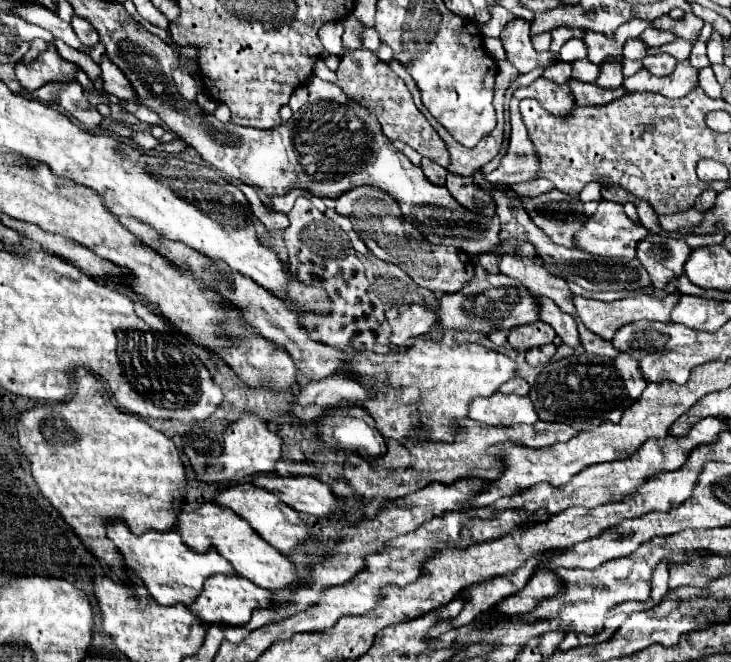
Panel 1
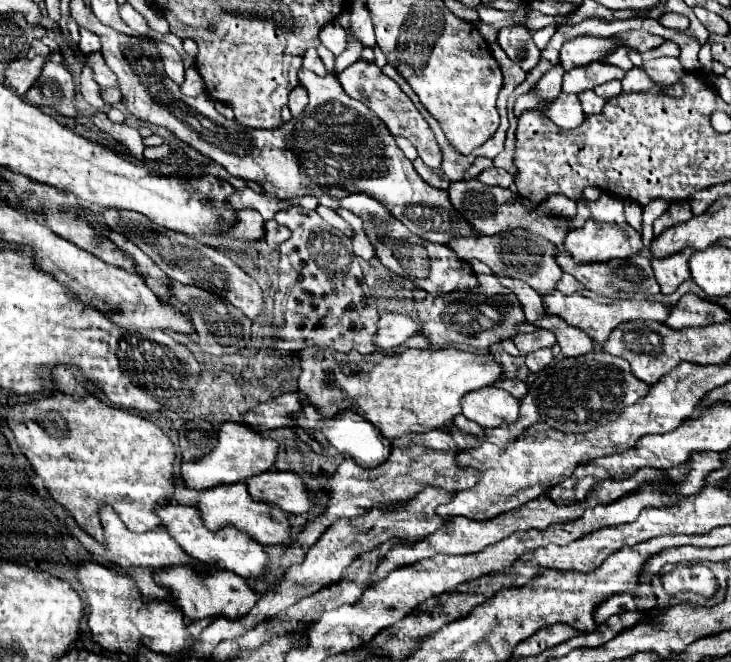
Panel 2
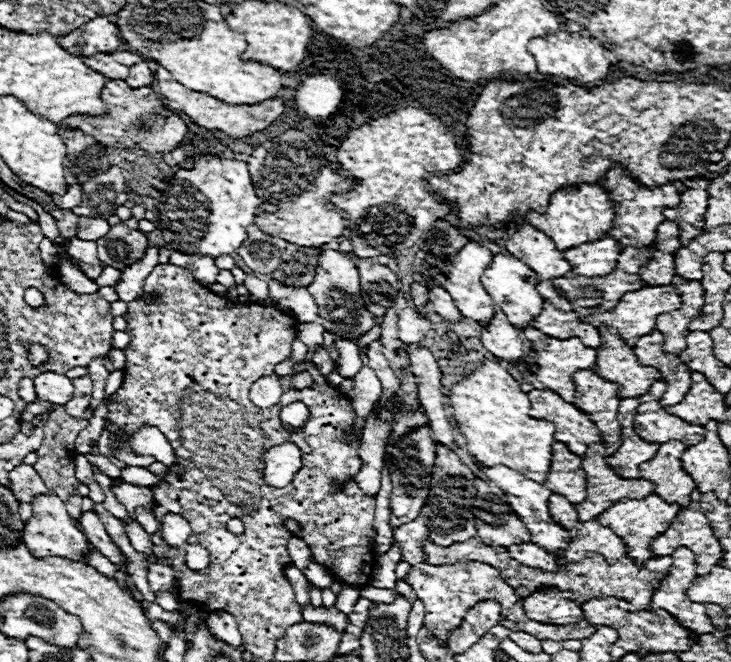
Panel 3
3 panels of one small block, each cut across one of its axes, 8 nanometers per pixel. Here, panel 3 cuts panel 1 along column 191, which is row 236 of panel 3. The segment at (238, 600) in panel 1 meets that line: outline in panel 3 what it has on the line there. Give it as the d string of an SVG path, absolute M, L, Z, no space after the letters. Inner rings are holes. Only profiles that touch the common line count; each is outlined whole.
M604 236L604 240L596 240L592 244L580 244L576 248L568 248L562 256L572 264L572 274L596 278L606 276L614 270L618 254L622 246L612 240L612 236Z

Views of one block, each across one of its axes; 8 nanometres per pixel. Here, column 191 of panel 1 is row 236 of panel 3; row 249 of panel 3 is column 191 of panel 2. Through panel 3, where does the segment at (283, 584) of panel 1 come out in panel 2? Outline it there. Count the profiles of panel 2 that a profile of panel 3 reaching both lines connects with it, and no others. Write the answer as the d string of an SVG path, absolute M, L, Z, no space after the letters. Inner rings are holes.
M168 504L164 508L158 508L156 514L160 516L162 524L166 526L166 530L176 538L176 542L184 548L184 552L188 556L192 556L194 560L200 560L208 566L220 566L224 570L236 572L238 576L246 578L246 580L262 580L264 578L264 570L266 570L266 562L268 562L268 554L264 550L264 546L260 546L258 540L252 540L252 536L248 536L246 532L240 532L238 528L232 528L232 524L212 532L208 528L204 528L204 520L200 516L200 510L196 506L182 506L182 504Z

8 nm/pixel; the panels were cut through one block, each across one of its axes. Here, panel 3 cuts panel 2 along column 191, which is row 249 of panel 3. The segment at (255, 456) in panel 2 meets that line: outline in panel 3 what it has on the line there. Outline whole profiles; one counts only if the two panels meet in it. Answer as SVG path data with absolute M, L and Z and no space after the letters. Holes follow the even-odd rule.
M468 242L456 254L456 258L450 264L450 272L446 274L446 278L448 278L446 290L456 300L456 306L460 308L462 316L466 316L466 318L470 318L474 322L480 322L480 324L488 324L492 320L494 312L496 312L492 298L488 296L488 292L480 284L480 276L482 276L484 268L488 268L490 264L492 264L492 252L488 248L484 248L484 246L480 246L478 242Z

